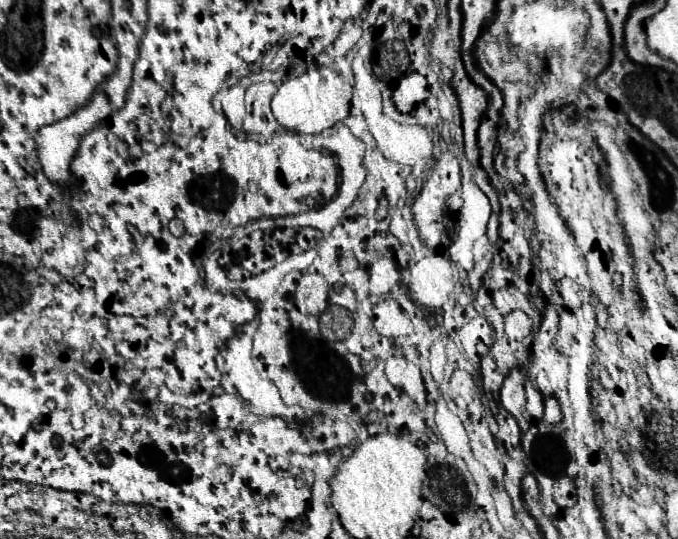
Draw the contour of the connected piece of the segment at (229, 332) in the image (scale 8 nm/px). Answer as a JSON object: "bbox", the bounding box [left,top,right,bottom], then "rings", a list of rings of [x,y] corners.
{"bbox":[205,293,257,343],"rings":[[[213,293],[209,295],[209,311],[205,311],[205,323],[209,327],[221,327],[225,343],[237,333],[237,327],[249,323],[257,315],[257,303],[247,297],[237,297],[233,293]]]}

